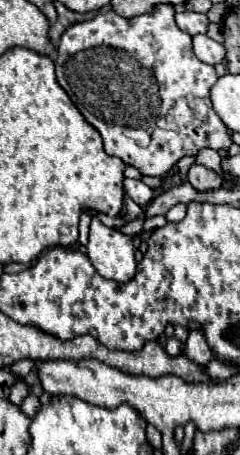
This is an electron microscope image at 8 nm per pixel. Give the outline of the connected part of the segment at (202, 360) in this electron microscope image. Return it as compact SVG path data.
M192 330L184 346L186 346L184 354L192 362L202 364L202 366L206 366L210 362L210 346L208 346L208 342L206 342L206 338L204 338L204 334L200 330Z

